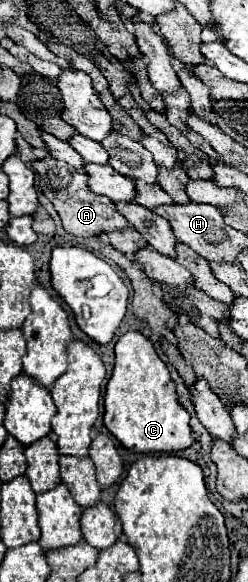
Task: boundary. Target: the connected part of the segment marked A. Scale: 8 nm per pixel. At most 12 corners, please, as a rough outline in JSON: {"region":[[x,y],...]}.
{"region":[[52,156],[34,160],[40,190],[68,234],[128,226],[86,174]]}

